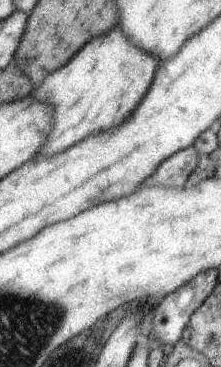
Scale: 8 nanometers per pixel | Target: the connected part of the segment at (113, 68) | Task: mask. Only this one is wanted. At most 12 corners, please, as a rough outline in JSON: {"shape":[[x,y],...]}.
{"shape":[[118,24],[33,90],[53,105],[37,155],[131,116],[159,63]]}

